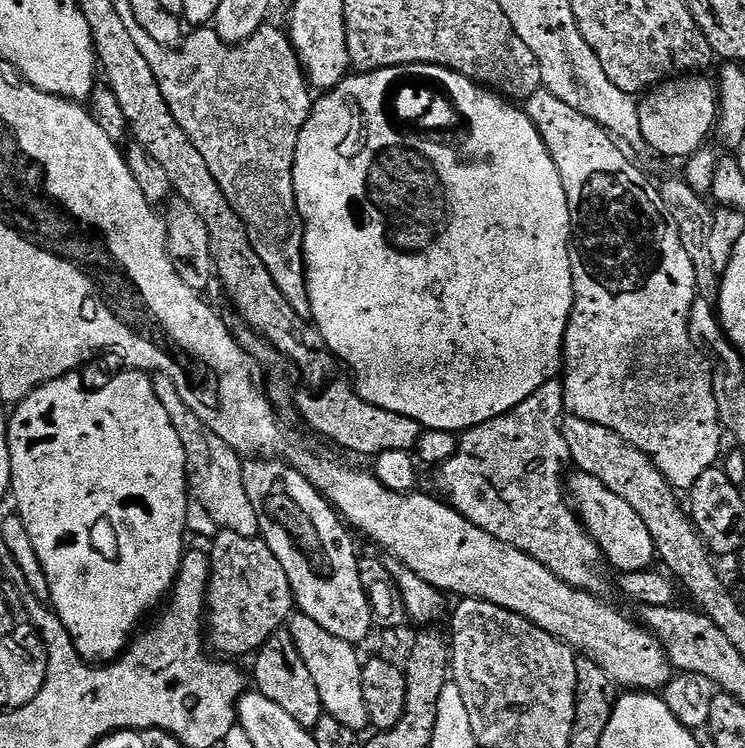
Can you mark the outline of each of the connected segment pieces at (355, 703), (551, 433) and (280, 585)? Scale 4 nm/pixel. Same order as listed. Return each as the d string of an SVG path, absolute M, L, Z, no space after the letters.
M303 614L291 617L290 631L298 646L298 654L306 662L306 670L310 670L310 678L314 678L314 686L318 686L320 701L325 713L353 730L368 728L370 721L366 710L366 698L362 698L362 656L357 649L342 638L330 634L330 630L322 630L314 618Z
M559 379L547 380L526 398L526 402L514 406L514 410L469 428L457 439L456 451L439 465L440 488L445 492L447 503L474 522L474 526L486 530L486 534L527 552L570 587L600 594L603 593L604 576L595 568L602 560L600 547L580 523L566 495L565 481L560 481L564 472L563 460L569 459L566 438L560 433L560 421L565 412L563 383Z
M220 530L211 544L207 635L211 643L213 640L224 651L221 653L229 657L240 658L236 656L244 656L247 652L255 654L275 632L281 631L289 623L293 615L290 578L286 578L282 562L274 558L274 550L266 546L263 538Z

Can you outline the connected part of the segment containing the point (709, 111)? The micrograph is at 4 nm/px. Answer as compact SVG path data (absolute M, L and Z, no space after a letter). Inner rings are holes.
M681 74L669 78L653 87L638 104L640 114L640 136L660 156L682 156L688 158L693 153L703 149L704 139L713 135L718 111L718 88L715 83L708 81L704 74Z

